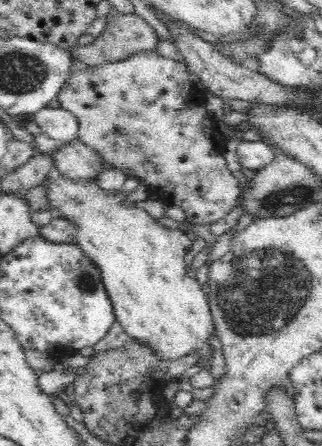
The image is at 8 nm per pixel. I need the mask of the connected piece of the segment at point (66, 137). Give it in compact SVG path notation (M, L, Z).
M45 107L35 112L29 118L35 120L43 133L53 140L63 144L78 138L79 122L64 108Z

